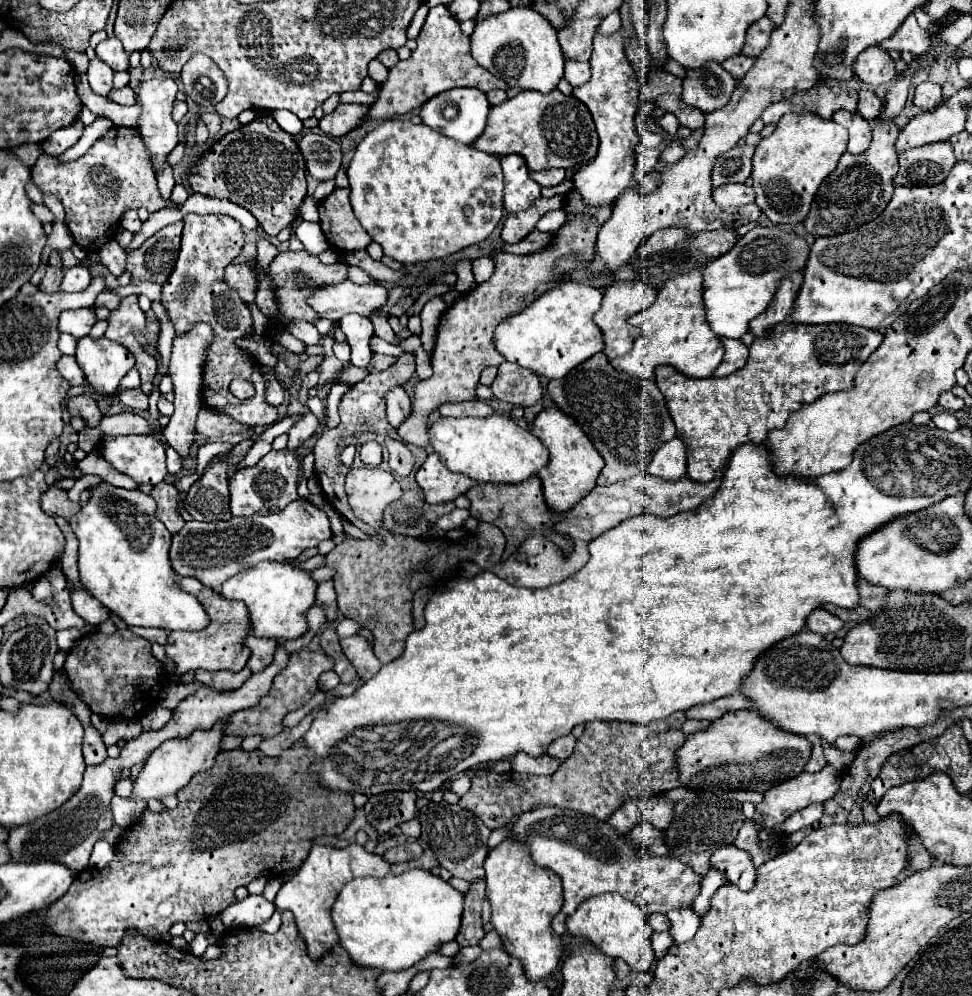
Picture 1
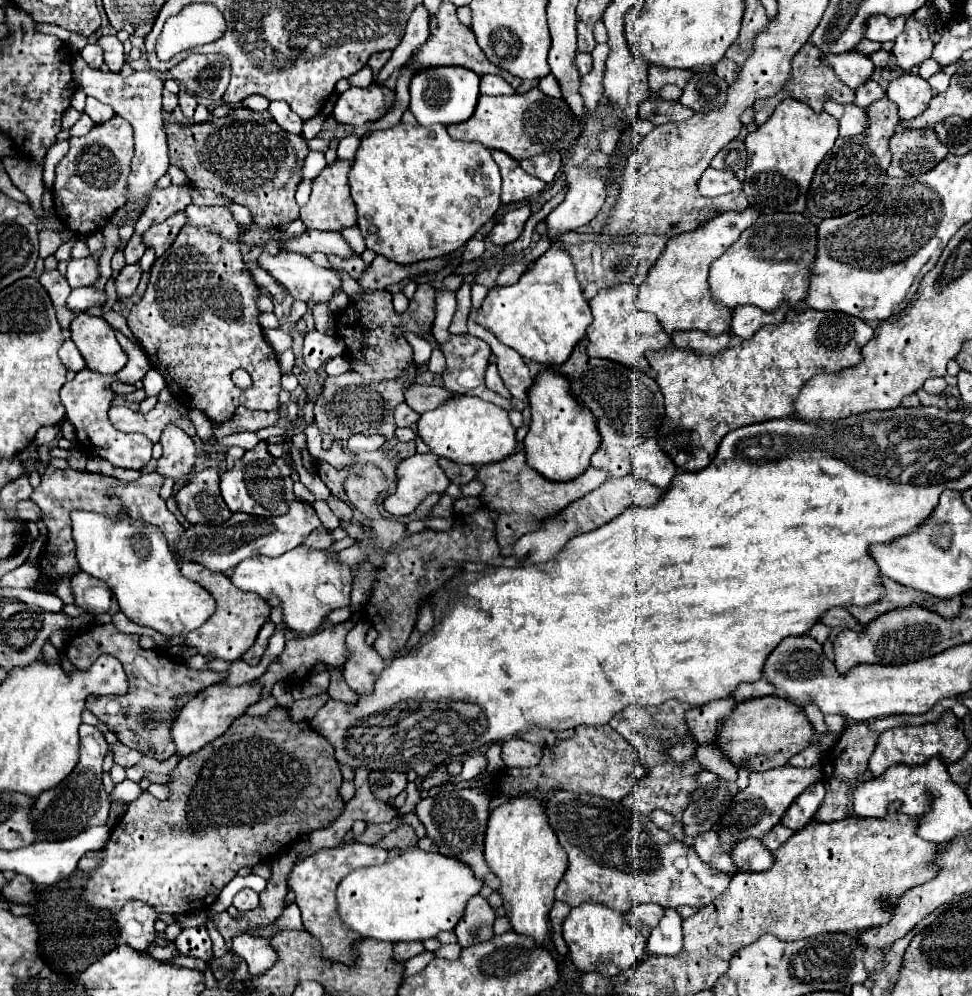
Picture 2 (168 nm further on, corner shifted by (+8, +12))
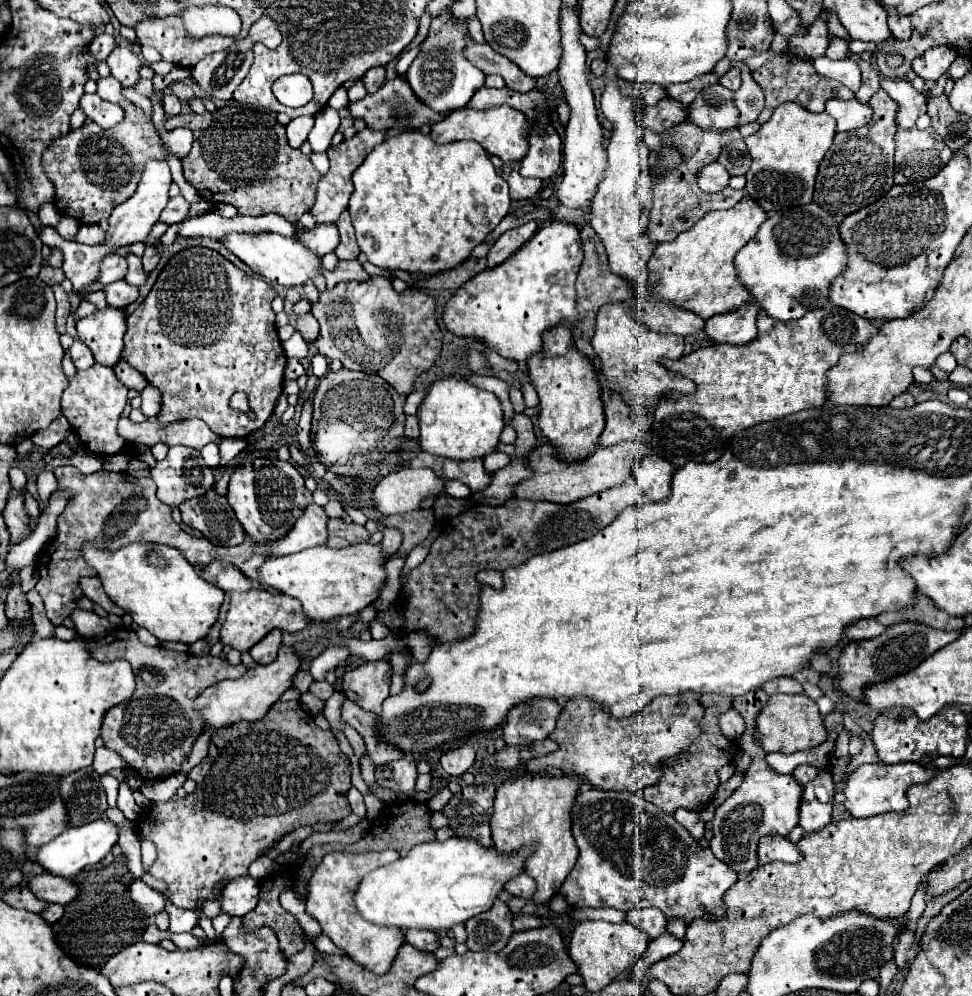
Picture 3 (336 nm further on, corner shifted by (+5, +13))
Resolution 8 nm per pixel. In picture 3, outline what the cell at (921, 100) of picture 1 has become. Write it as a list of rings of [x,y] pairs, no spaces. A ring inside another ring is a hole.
[[[881,78],[881,88],[899,104],[899,110],[895,116],[897,126],[905,130],[915,128],[917,118],[927,112],[927,106],[925,106],[927,98],[921,92],[917,92],[907,80]]]

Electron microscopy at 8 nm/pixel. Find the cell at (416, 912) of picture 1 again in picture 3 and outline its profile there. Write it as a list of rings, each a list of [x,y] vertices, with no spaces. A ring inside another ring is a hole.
[[[459,836],[445,842],[423,842],[411,848],[405,858],[367,874],[355,892],[355,904],[363,918],[381,926],[445,932],[491,910],[503,886],[523,872],[529,854],[531,848],[503,854],[493,846],[483,848],[477,840]]]

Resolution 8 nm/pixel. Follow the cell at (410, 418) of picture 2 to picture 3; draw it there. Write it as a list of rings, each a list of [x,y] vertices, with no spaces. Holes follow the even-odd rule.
[[[407,416],[407,422],[405,422],[405,438],[407,440],[413,440],[417,442],[419,438],[419,422],[415,416]]]

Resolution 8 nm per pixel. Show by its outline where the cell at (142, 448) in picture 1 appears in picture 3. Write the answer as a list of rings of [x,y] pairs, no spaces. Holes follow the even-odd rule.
[[[93,364],[89,370],[77,370],[75,376],[69,378],[69,386],[65,388],[63,398],[61,398],[61,412],[69,420],[69,424],[81,438],[81,442],[91,452],[95,452],[99,456],[111,456],[111,454],[121,452],[125,446],[125,442],[117,434],[117,420],[119,420],[125,404],[127,404],[127,386],[119,382],[119,378],[115,376],[115,370],[109,366],[103,366],[103,364]]]

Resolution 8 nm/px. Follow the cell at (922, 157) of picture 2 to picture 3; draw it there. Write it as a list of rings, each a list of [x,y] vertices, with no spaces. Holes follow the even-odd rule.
[[[897,130],[895,134],[895,184],[925,182],[937,176],[953,152],[935,130]]]

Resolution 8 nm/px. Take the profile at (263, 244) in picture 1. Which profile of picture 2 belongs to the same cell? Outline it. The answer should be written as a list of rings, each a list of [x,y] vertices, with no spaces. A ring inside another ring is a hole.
[[[232,203],[232,209],[230,209],[230,211],[232,211],[234,219],[236,219],[240,225],[250,225],[250,223],[254,223],[254,219],[252,219],[252,213],[250,213],[250,209],[248,209],[248,207]]]

